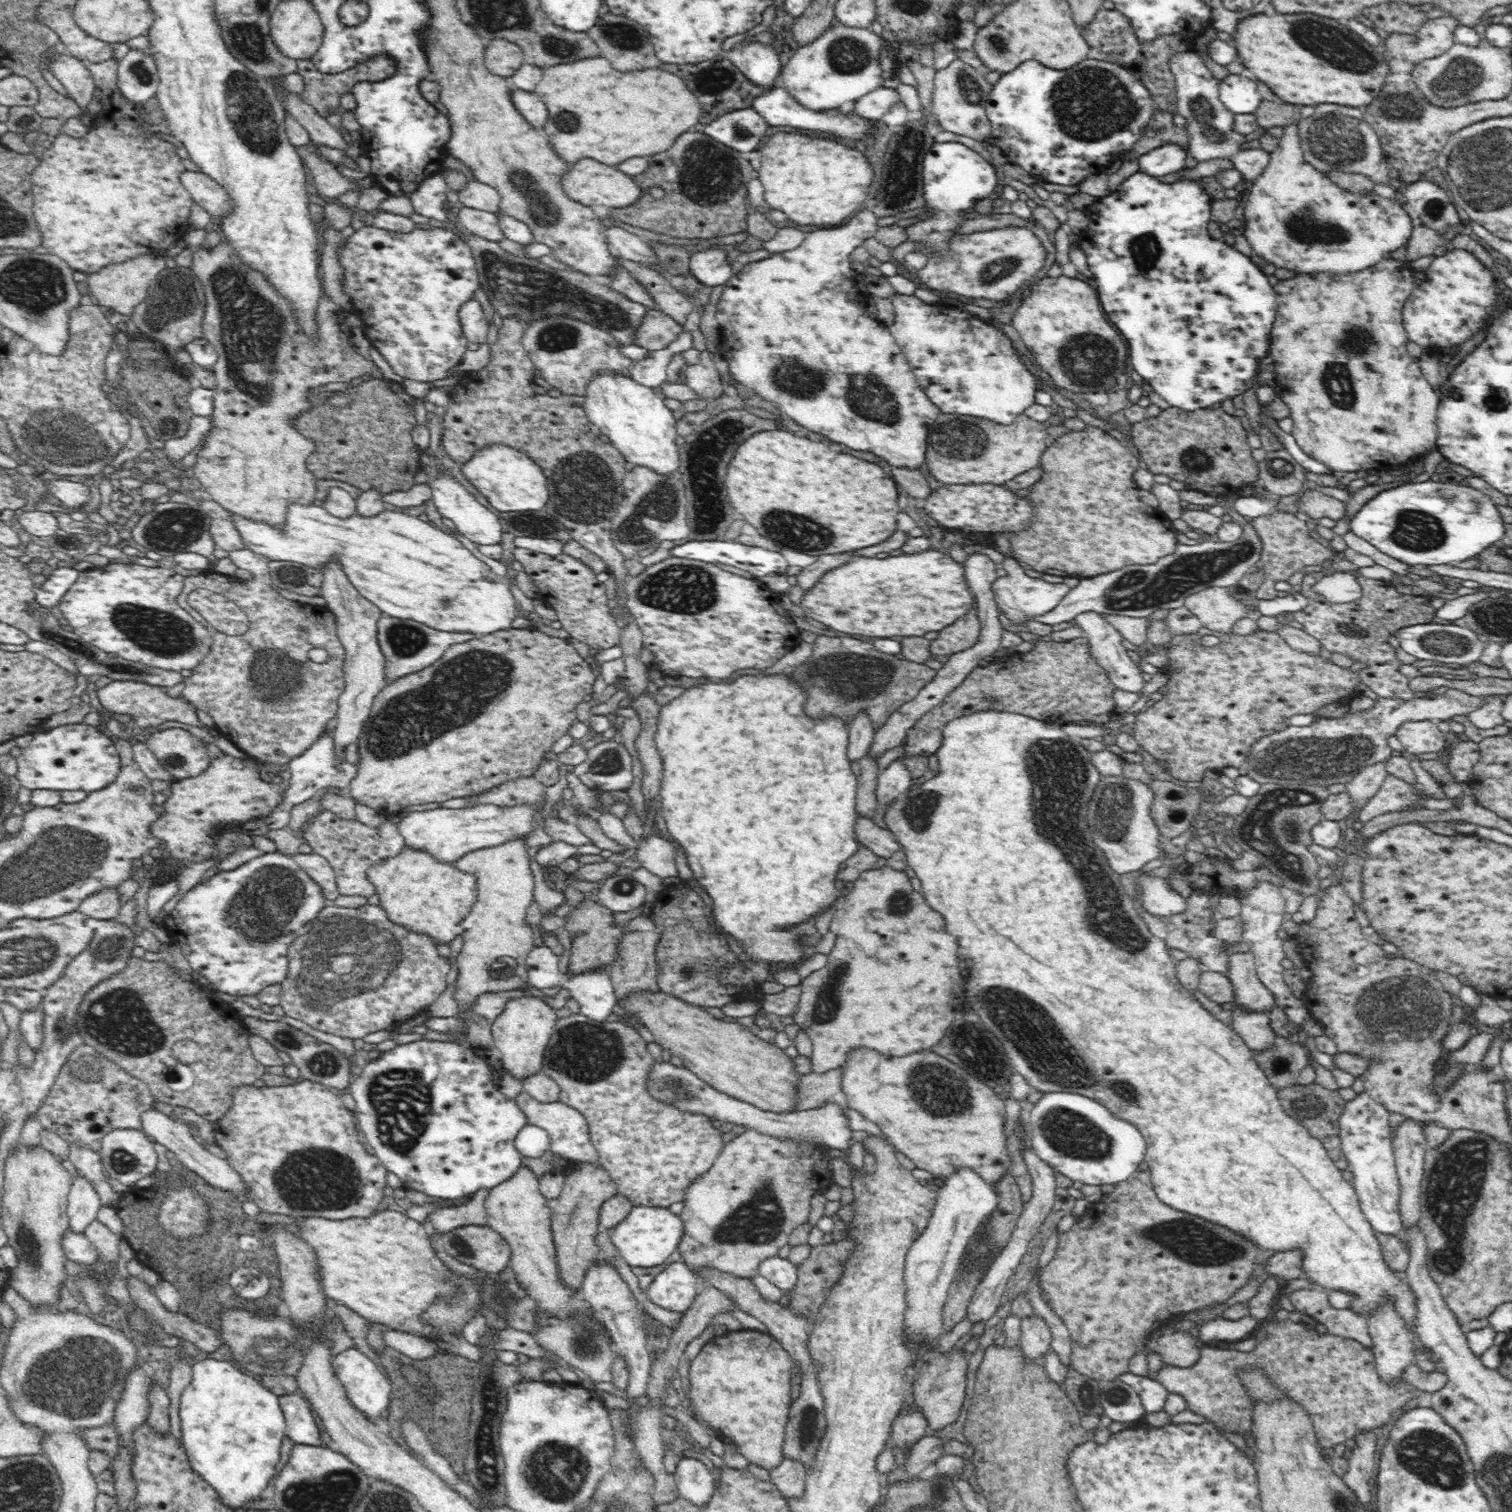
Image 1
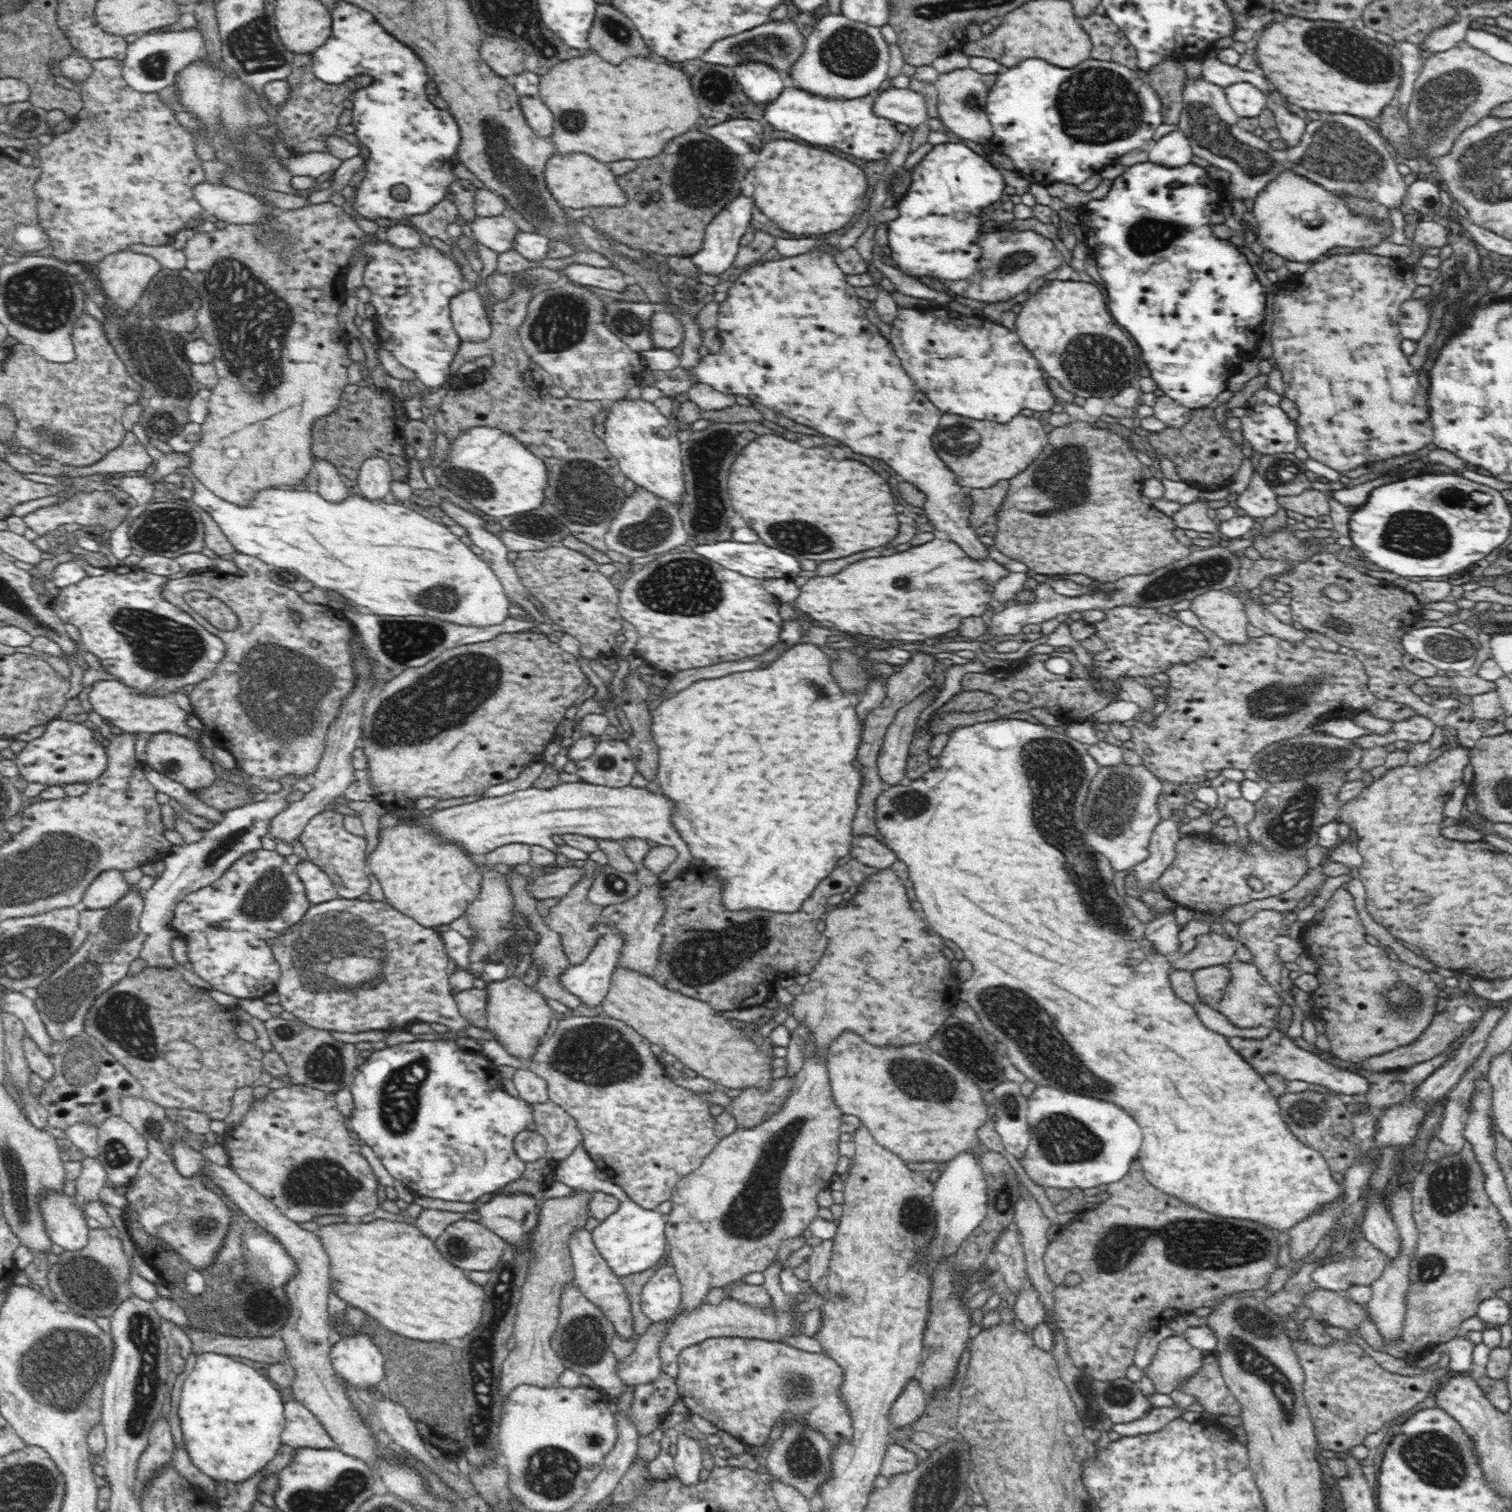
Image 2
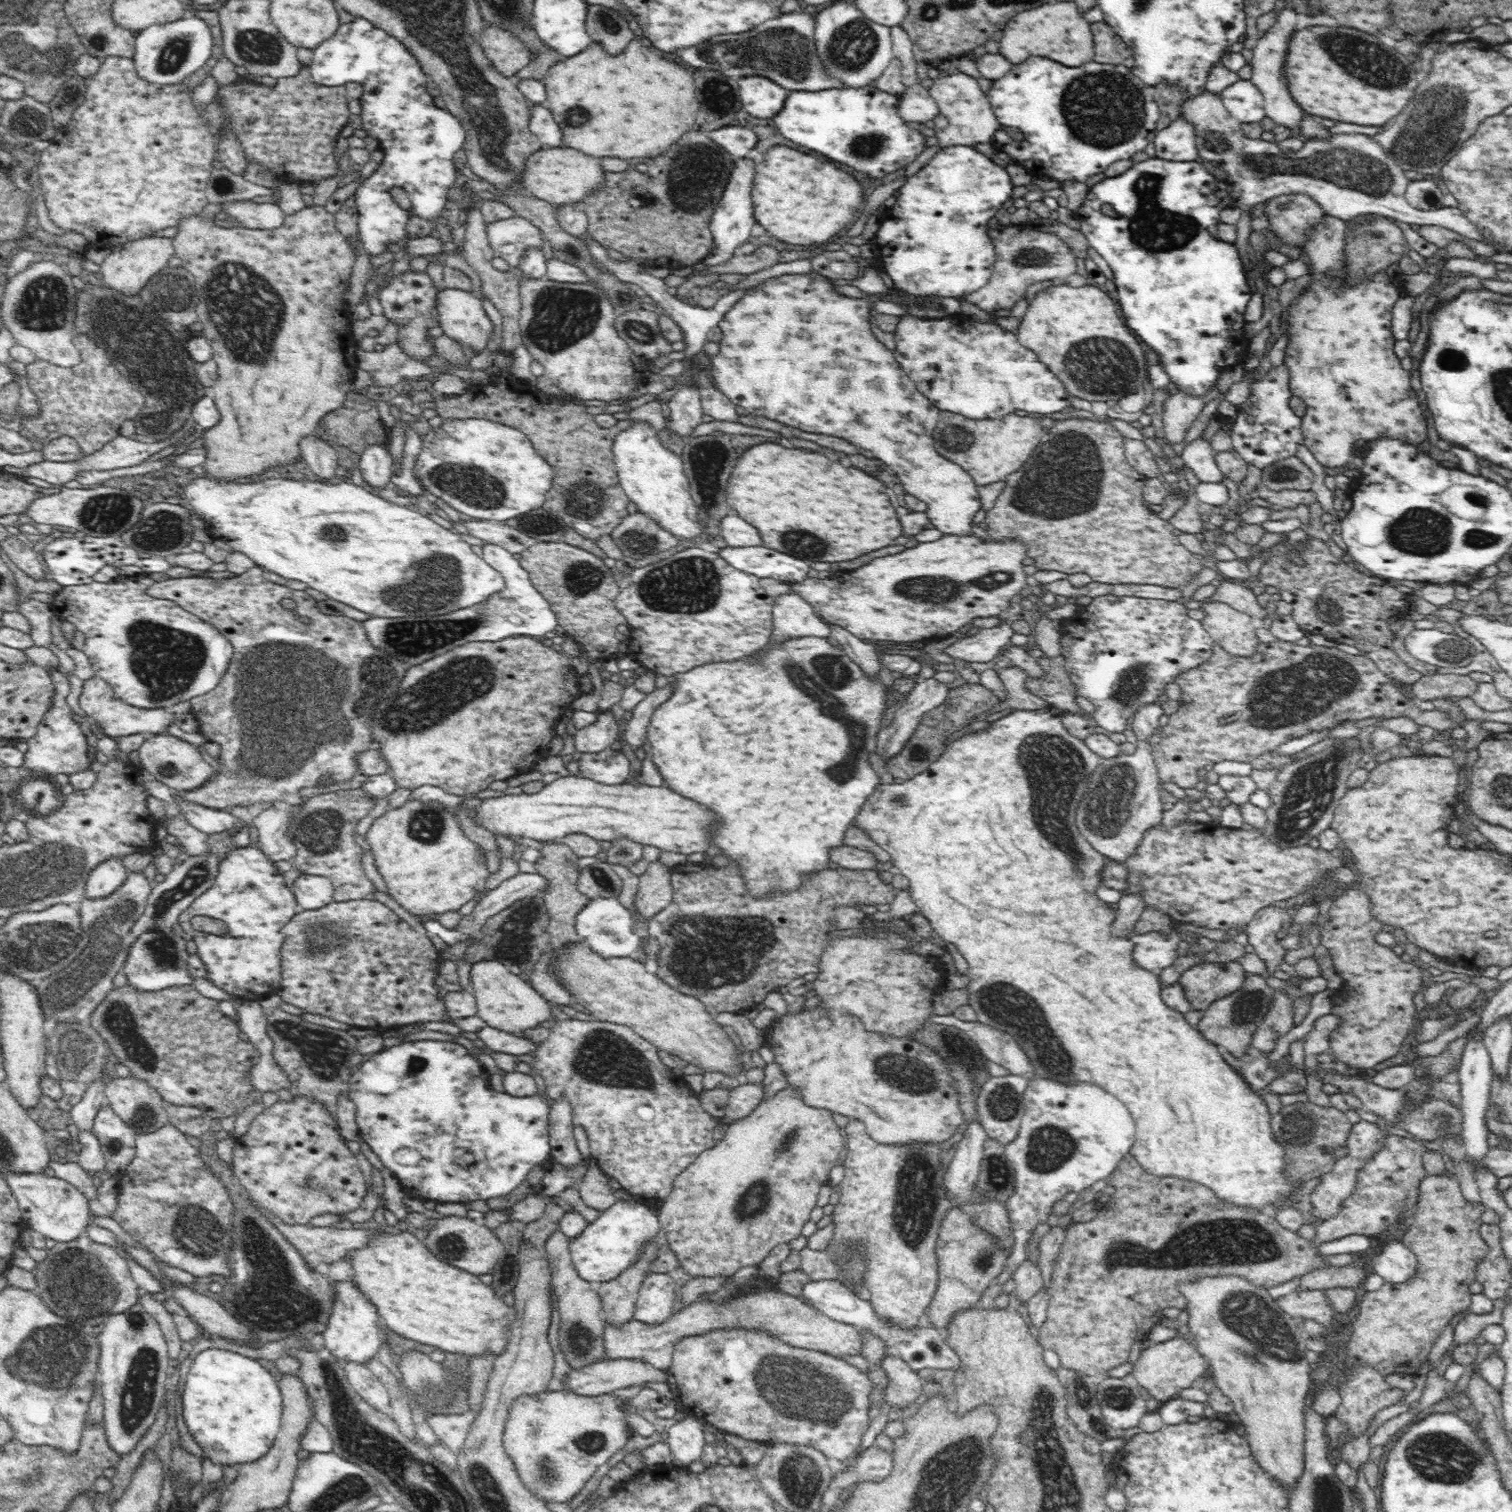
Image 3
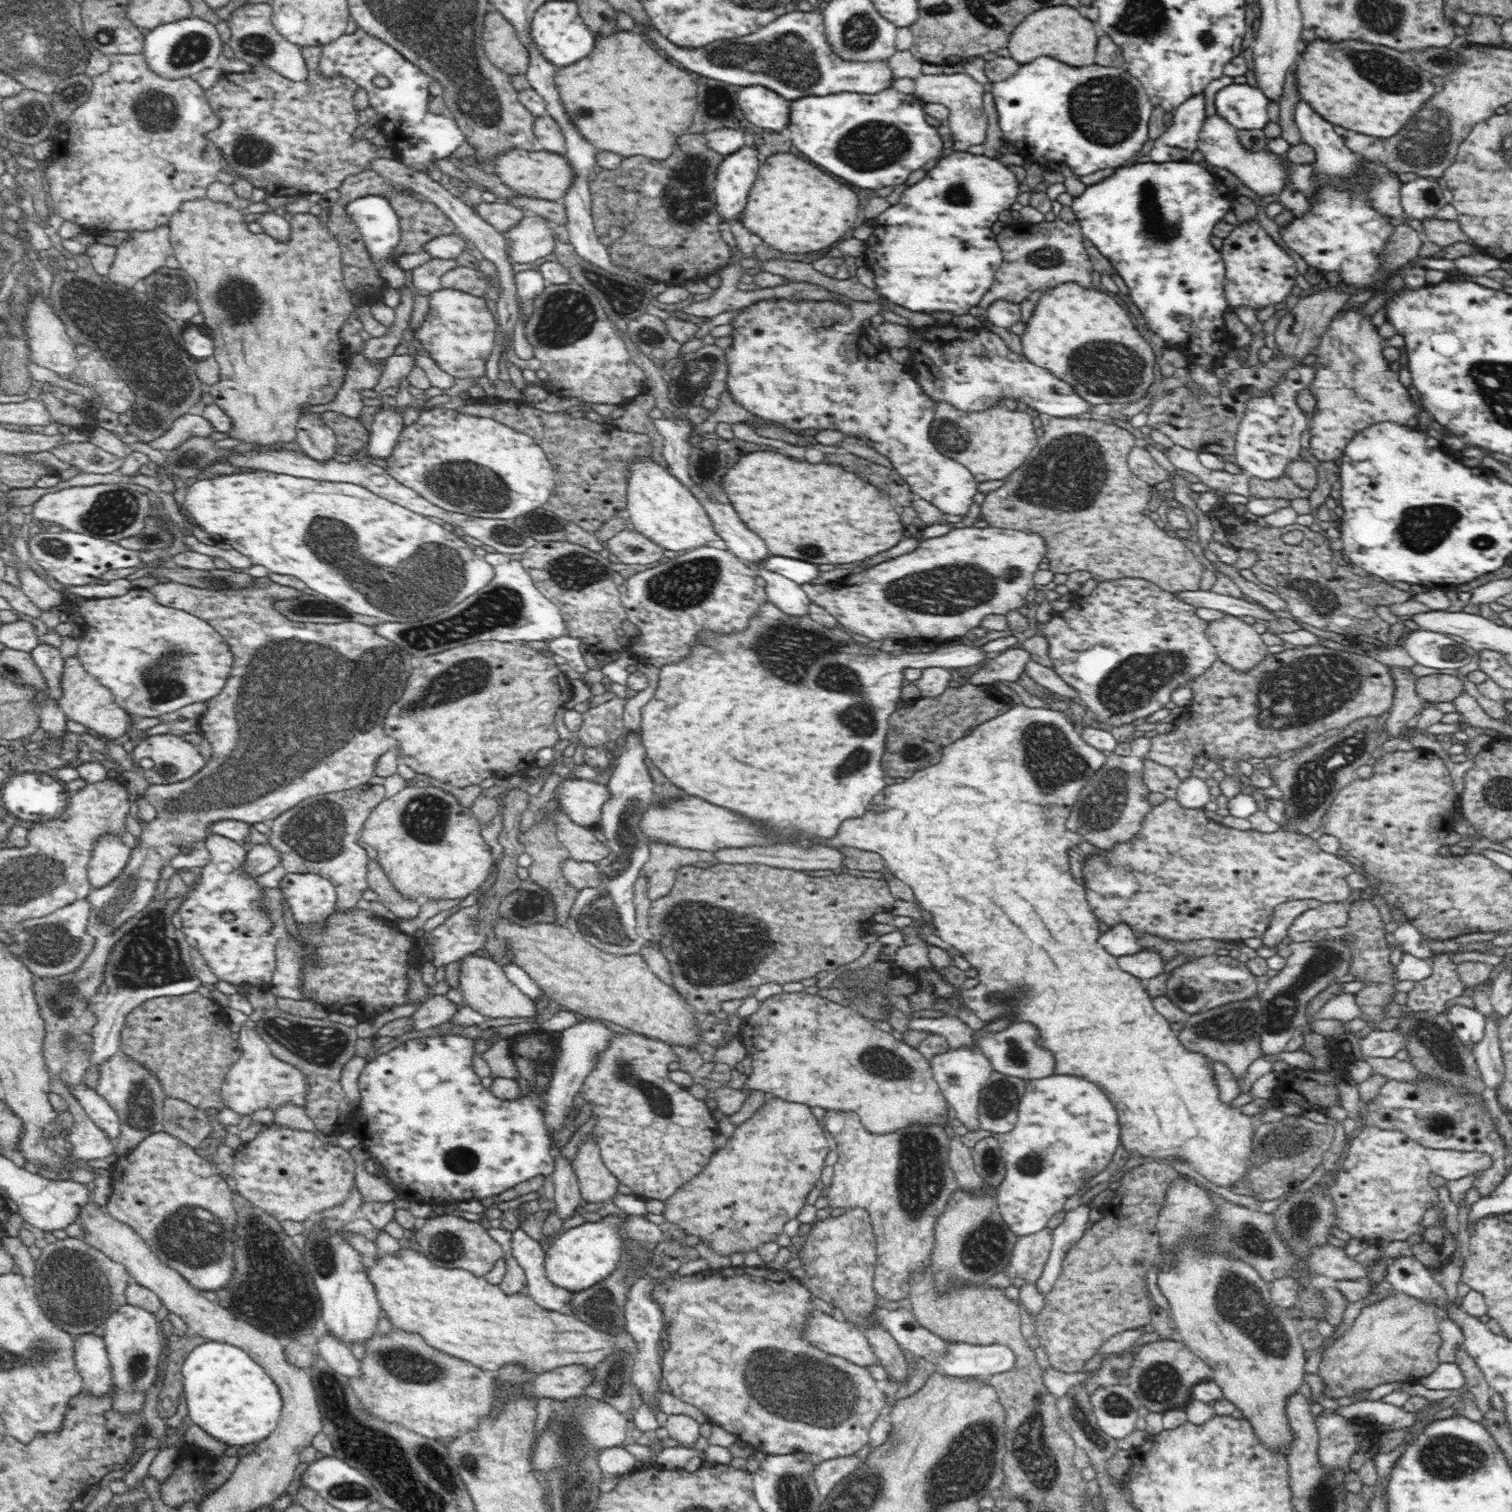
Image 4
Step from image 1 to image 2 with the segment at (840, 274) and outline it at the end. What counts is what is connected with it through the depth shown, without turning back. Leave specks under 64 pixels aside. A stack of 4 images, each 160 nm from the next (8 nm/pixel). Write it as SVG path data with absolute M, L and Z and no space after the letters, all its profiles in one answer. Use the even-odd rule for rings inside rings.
M824 244L824 246L804 254L784 257L780 260L766 261L765 263L758 262L757 265L755 264L748 268L746 272L742 272L735 279L734 284L727 290L726 300L720 303L716 327L722 339L722 346L718 352L706 355L691 371L686 371L682 367L676 367L669 371L655 372L656 381L654 385L663 392L662 396L668 396L671 399L676 394L687 392L696 383L710 385L712 388L729 395L739 394L745 396L751 402L759 402L776 412L780 412L782 416L786 416L790 420L796 420L798 424L810 426L810 428L818 430L824 436L830 436L830 438L836 438L836 440L844 442L846 446L850 446L858 454L884 460L886 464L897 472L897 475L902 477L902 480L912 483L918 490L926 494L926 502L923 503L922 507L935 530L946 532L951 537L951 540L959 544L961 549L970 558L986 560L986 558L989 558L988 548L979 540L979 536L974 532L974 527L969 524L970 508L972 506L972 503L970 503L970 489L960 486L956 482L955 474L938 457L931 444L932 436L934 436L934 432L938 428L938 422L940 422L940 416L942 416L943 412L933 402L930 402L930 399L926 398L926 395L917 389L917 386L914 386L914 381L910 378L909 374L906 374L905 367L901 365L901 361L896 356L891 342L882 335L882 332L876 325L870 323L870 320L866 317L865 309L858 302L859 298L856 296L855 287L846 281L846 274L834 263L834 256L837 253L832 247L832 245L826 246Z

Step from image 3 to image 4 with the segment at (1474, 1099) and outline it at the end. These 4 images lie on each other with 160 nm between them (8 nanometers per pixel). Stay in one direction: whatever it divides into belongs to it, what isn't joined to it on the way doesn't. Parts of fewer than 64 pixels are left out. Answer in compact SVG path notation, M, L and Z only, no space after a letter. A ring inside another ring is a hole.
M1454 1005L1446 1015L1466 1048L1471 1049L1478 1040L1482 1040L1486 1019L1475 1008Z

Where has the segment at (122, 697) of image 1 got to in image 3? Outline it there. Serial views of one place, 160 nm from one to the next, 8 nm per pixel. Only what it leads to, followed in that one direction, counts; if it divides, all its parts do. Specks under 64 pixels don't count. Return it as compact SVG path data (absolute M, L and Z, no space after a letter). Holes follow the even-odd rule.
M94 676L84 681L82 695L79 698L80 707L93 723L100 724L106 737L125 737L131 734L152 733L160 735L166 732L170 724L174 723L175 714L164 708L158 710L138 709L125 704L122 699L115 698L114 690L102 678Z

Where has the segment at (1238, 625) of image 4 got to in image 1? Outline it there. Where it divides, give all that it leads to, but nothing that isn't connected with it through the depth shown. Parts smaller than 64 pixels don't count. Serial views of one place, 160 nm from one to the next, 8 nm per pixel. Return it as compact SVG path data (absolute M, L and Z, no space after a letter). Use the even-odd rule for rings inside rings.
M1224 587L1205 588L1188 595L1181 604L1195 614L1210 633L1230 633L1234 623L1246 616L1249 605L1236 601Z

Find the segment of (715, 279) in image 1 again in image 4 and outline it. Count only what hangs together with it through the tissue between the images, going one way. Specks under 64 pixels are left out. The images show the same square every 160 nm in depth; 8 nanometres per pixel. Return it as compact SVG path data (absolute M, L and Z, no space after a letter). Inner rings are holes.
M752 140L738 152L725 155L718 166L714 190L716 211L721 222L739 221L738 216L746 209L760 164L762 162L758 160L758 152L752 148Z

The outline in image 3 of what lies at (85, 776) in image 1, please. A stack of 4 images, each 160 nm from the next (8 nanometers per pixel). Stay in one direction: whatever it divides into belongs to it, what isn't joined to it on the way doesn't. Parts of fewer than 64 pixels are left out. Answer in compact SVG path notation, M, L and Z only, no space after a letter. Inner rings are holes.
M48 669L52 685L55 686L54 699L50 699L51 706L47 714L43 716L42 722L32 738L27 739L23 747L24 763L21 768L22 774L26 771L33 772L34 775L42 775L46 778L54 778L57 774L76 774L82 770L90 770L91 767L97 768L97 763L92 763L88 757L88 742L86 735L80 729L79 724L74 722L73 712L66 702L66 697L70 694L70 682L66 674L59 669Z

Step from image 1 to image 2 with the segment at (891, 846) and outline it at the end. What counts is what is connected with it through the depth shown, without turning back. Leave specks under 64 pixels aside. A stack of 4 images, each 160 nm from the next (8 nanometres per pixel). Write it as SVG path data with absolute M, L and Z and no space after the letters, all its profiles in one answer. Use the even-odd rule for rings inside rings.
M860 835L852 840L852 850L850 854L858 862L878 870L886 869L897 861L897 856L890 847L882 844L882 841L870 835Z

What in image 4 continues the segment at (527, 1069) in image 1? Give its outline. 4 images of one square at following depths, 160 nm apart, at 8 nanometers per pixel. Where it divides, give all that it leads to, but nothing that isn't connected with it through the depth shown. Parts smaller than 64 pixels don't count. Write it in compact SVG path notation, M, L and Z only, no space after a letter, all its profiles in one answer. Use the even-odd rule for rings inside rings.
M471 953L460 958L458 980L465 1004L488 1019L513 1018L517 1021L518 1018L532 1018L536 1014L536 1002L522 993L506 976L503 966L488 956Z

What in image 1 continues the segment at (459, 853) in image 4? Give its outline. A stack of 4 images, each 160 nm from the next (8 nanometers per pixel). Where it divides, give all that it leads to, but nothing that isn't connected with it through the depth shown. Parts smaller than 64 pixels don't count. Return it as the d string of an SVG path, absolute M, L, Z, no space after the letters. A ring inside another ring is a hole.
M404 848L396 856L370 866L367 877L375 886L379 905L392 923L429 936L438 945L451 941L448 940L450 936L442 936L442 930L448 932L461 925L477 900L477 882L473 874L458 870L450 862L436 860L425 850Z

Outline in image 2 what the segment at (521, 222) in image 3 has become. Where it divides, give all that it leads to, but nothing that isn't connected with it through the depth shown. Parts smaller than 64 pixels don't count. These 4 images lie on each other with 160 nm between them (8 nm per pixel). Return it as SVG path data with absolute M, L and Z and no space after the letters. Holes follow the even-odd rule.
M506 213L498 217L484 218L478 216L478 218L474 218L474 220L470 221L469 224L470 226L465 227L465 229L469 233L473 242L479 242L498 254L514 250L514 240L516 240L516 234L520 232L520 229Z

